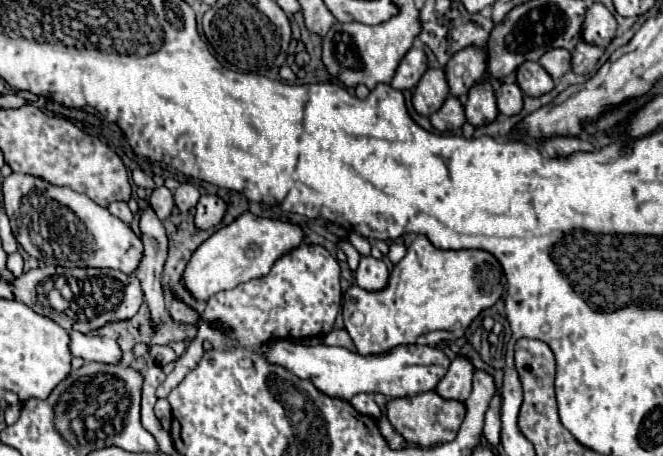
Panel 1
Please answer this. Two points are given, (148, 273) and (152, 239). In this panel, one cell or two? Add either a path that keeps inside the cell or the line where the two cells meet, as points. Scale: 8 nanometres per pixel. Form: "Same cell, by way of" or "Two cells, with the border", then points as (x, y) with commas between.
Same cell, by way of (152, 256)

